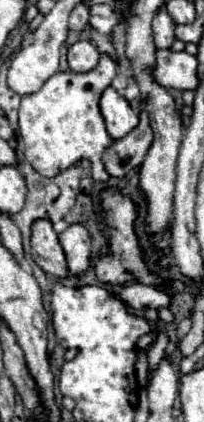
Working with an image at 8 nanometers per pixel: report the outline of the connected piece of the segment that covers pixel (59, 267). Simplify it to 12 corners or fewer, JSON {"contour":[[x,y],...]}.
{"contour":[[50,221],[32,225],[32,259],[52,277],[70,275]]}

